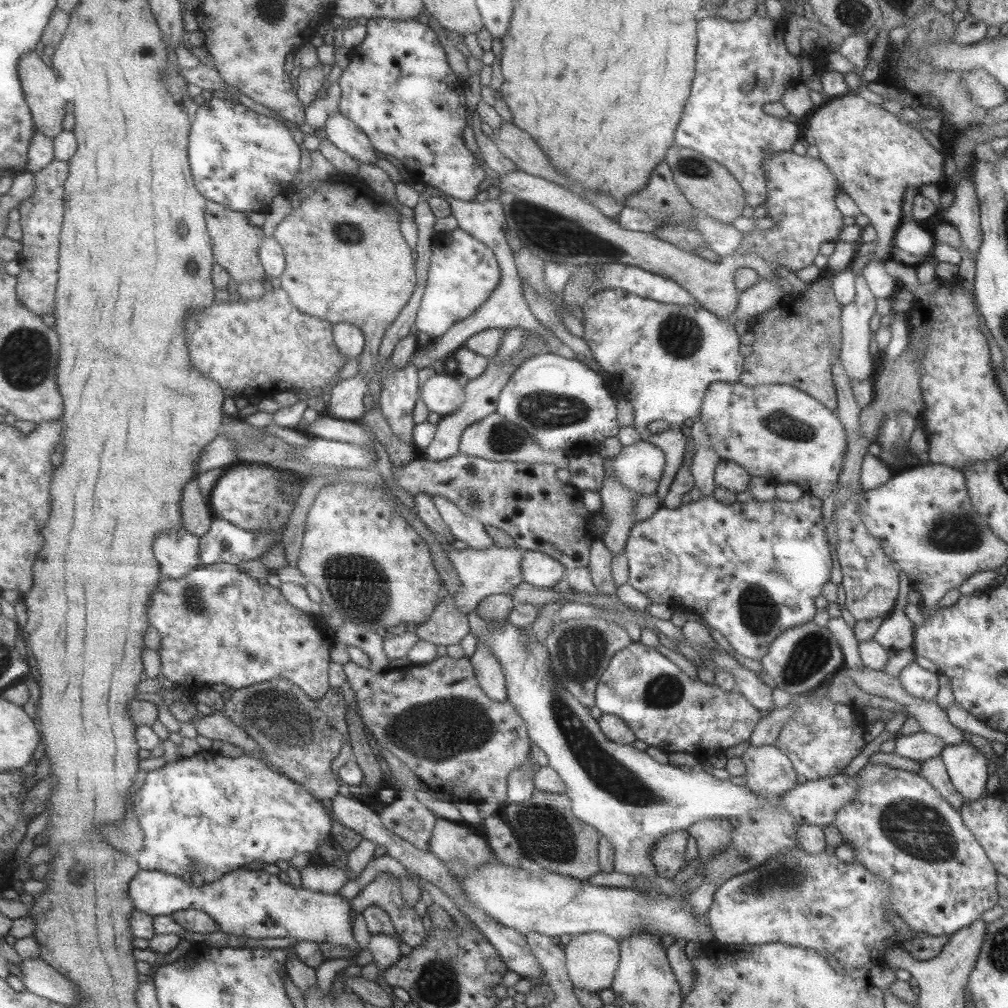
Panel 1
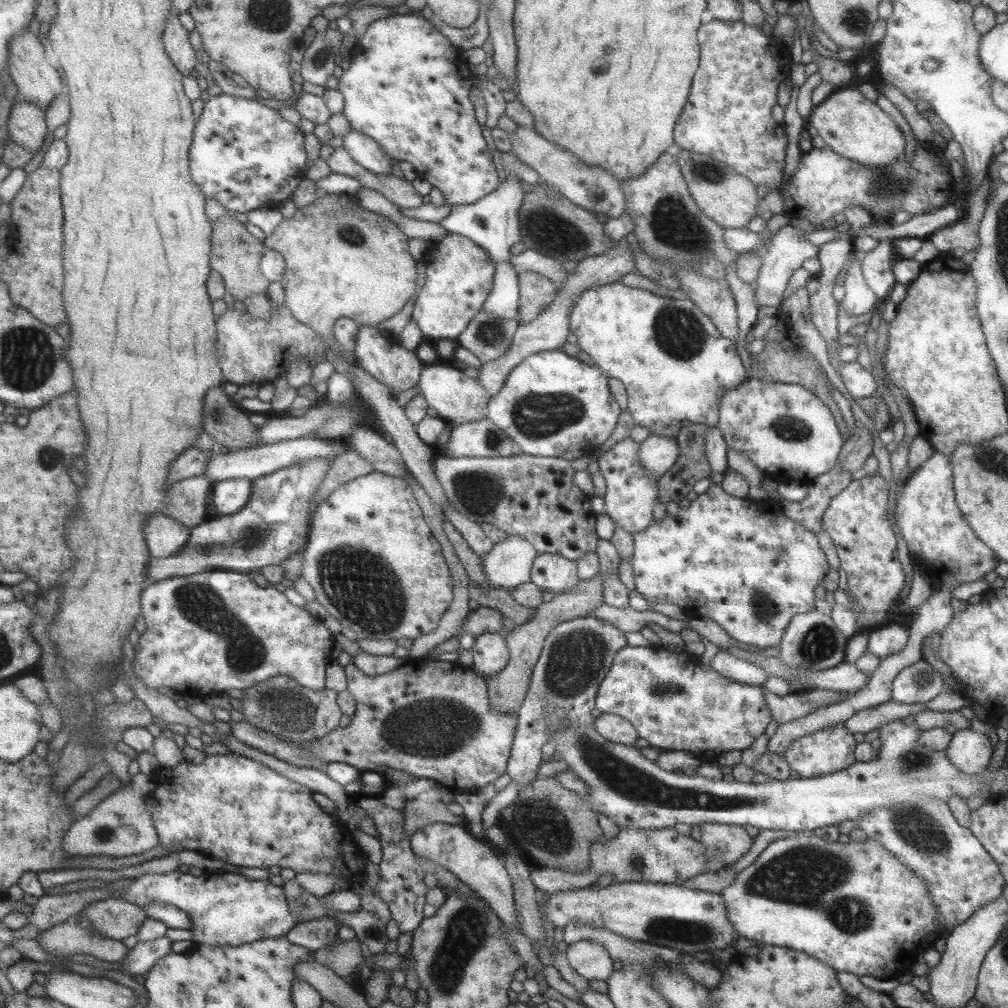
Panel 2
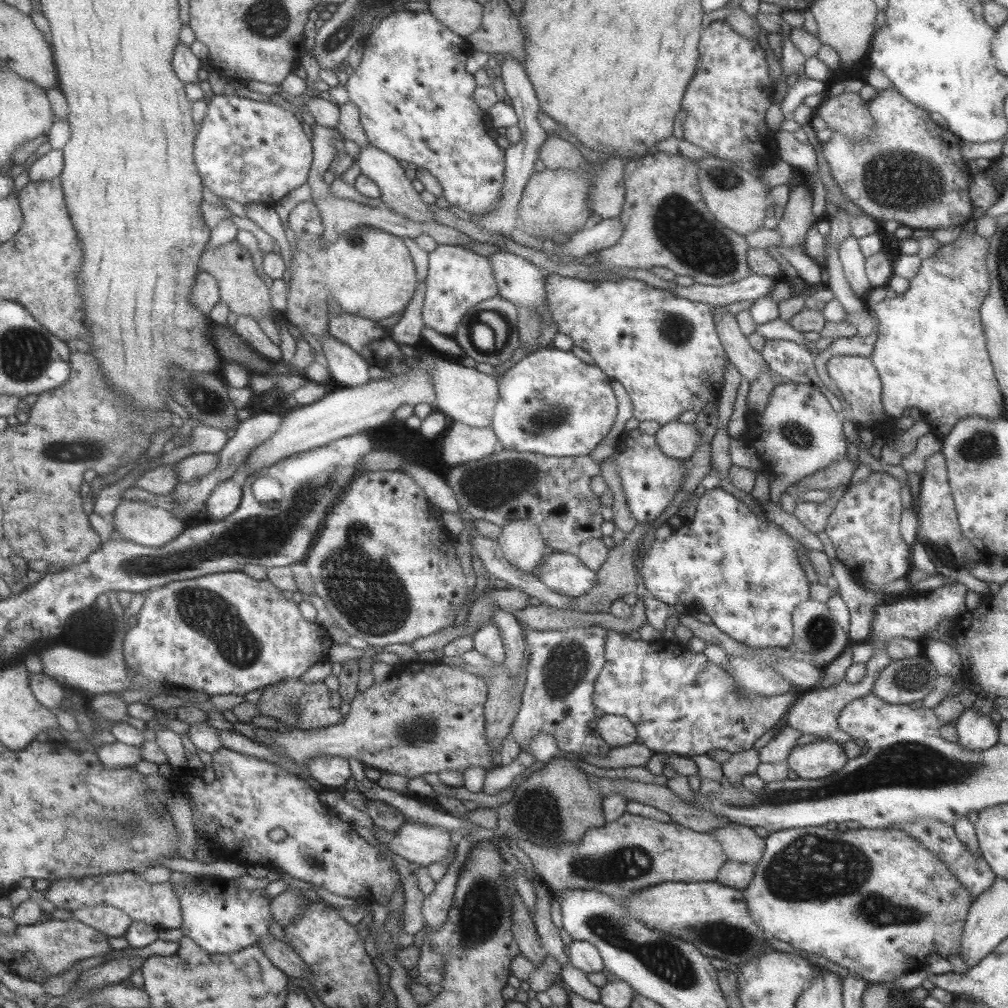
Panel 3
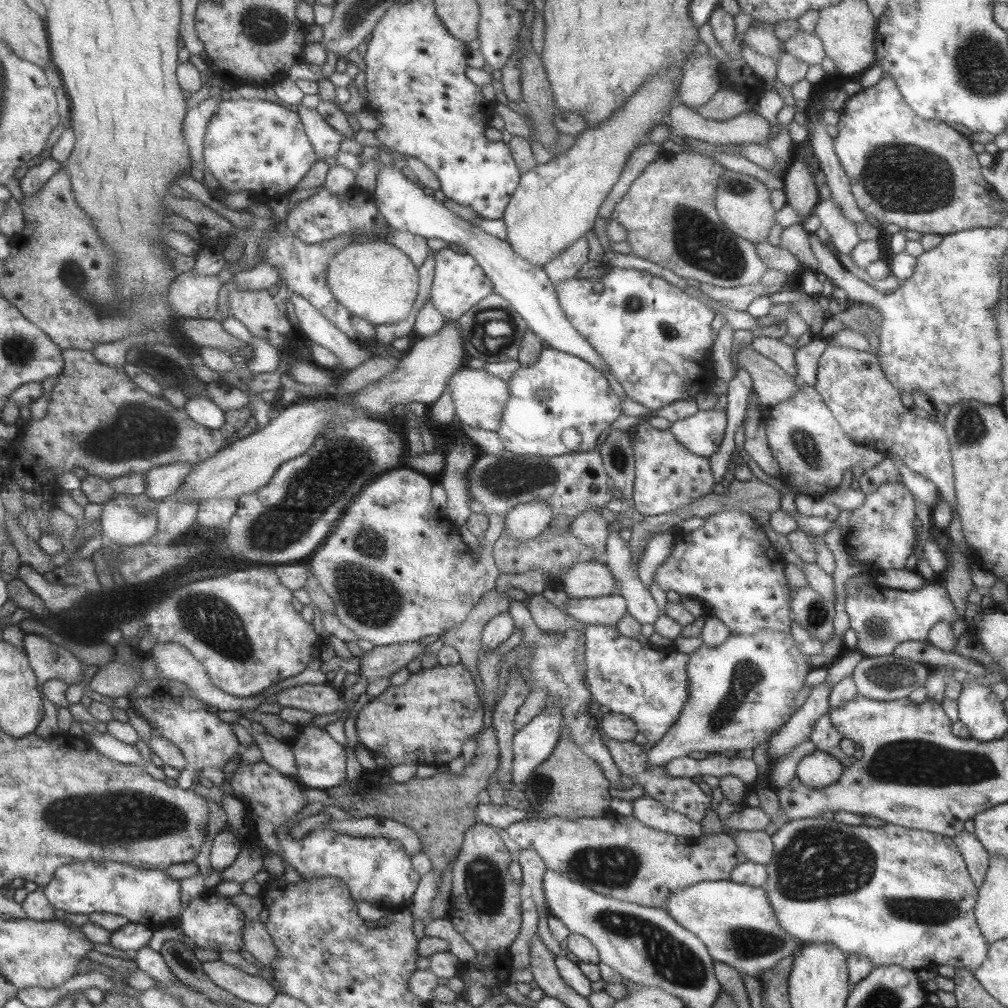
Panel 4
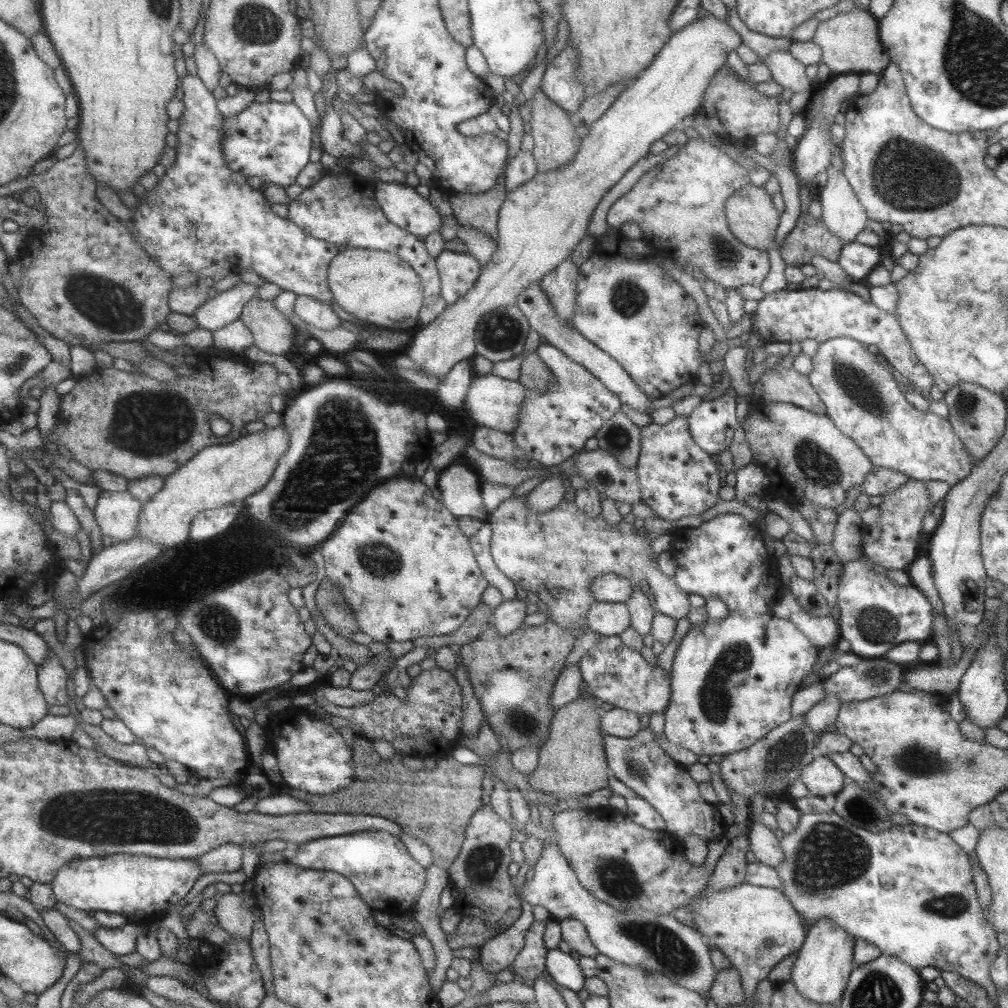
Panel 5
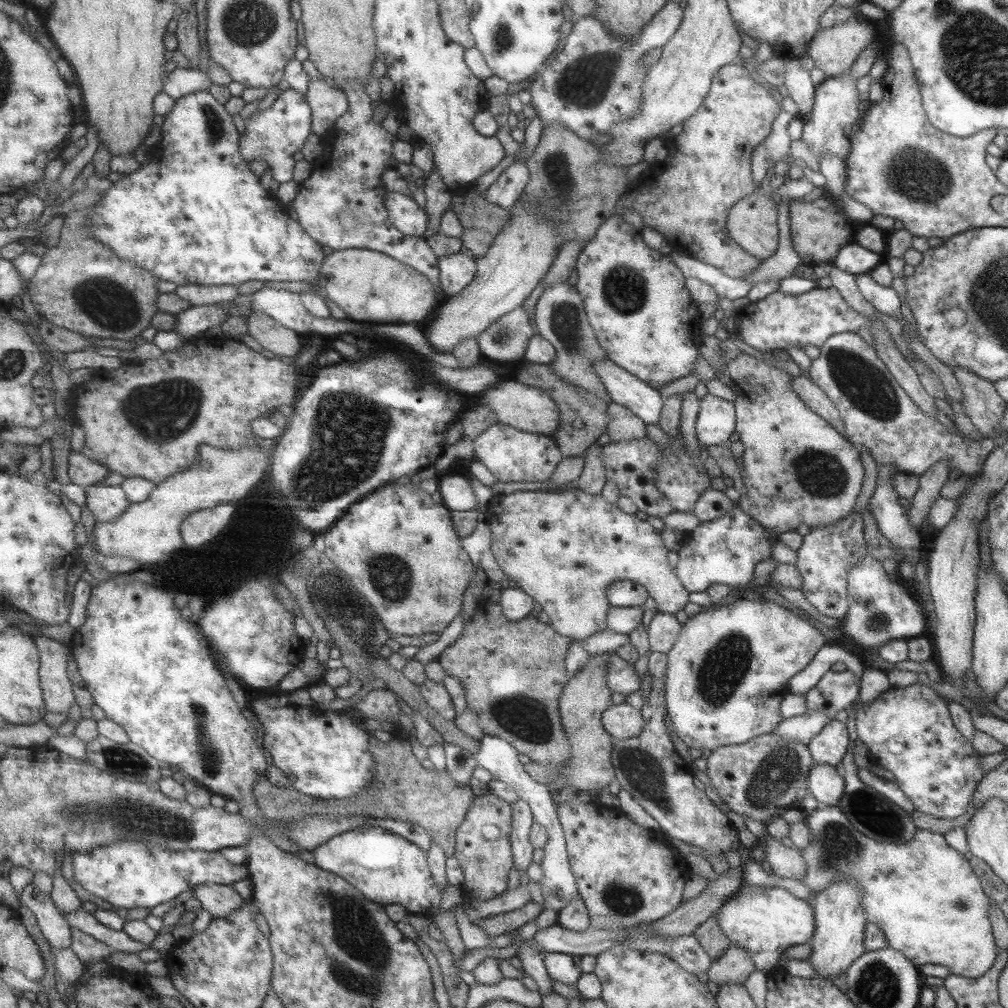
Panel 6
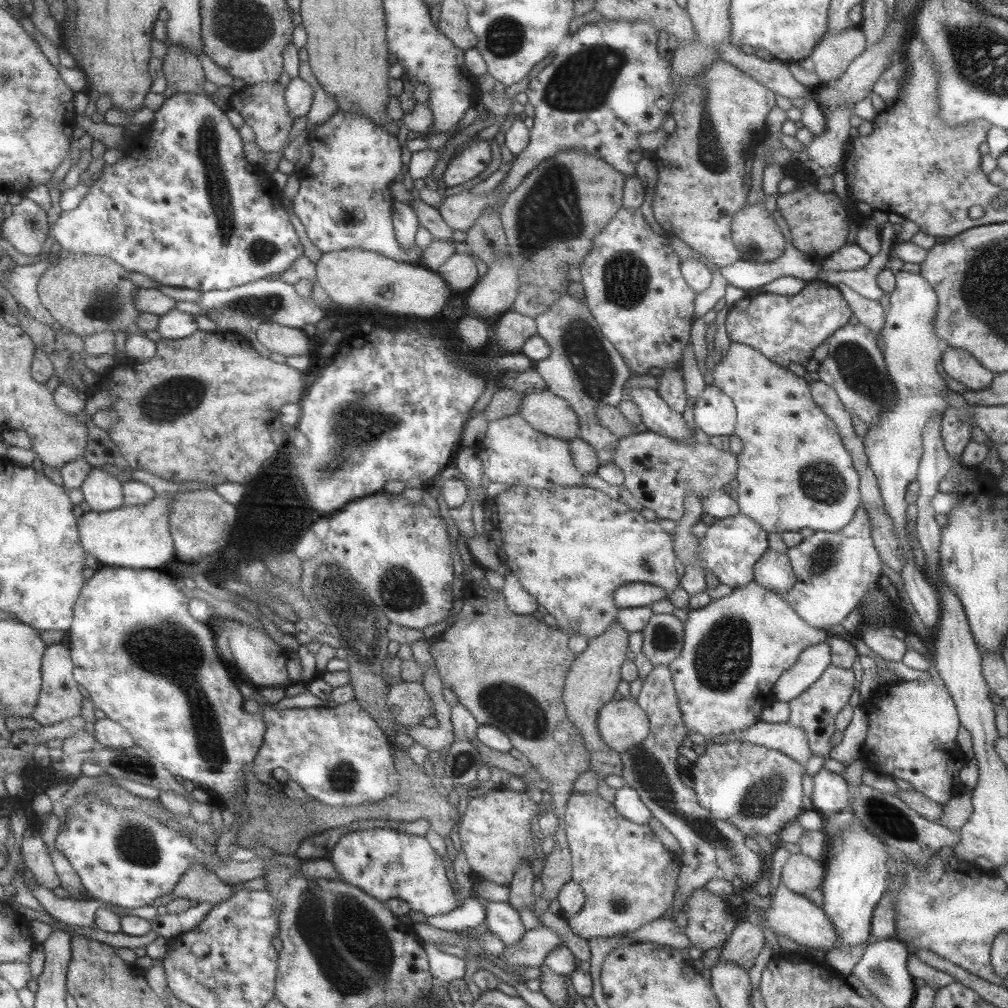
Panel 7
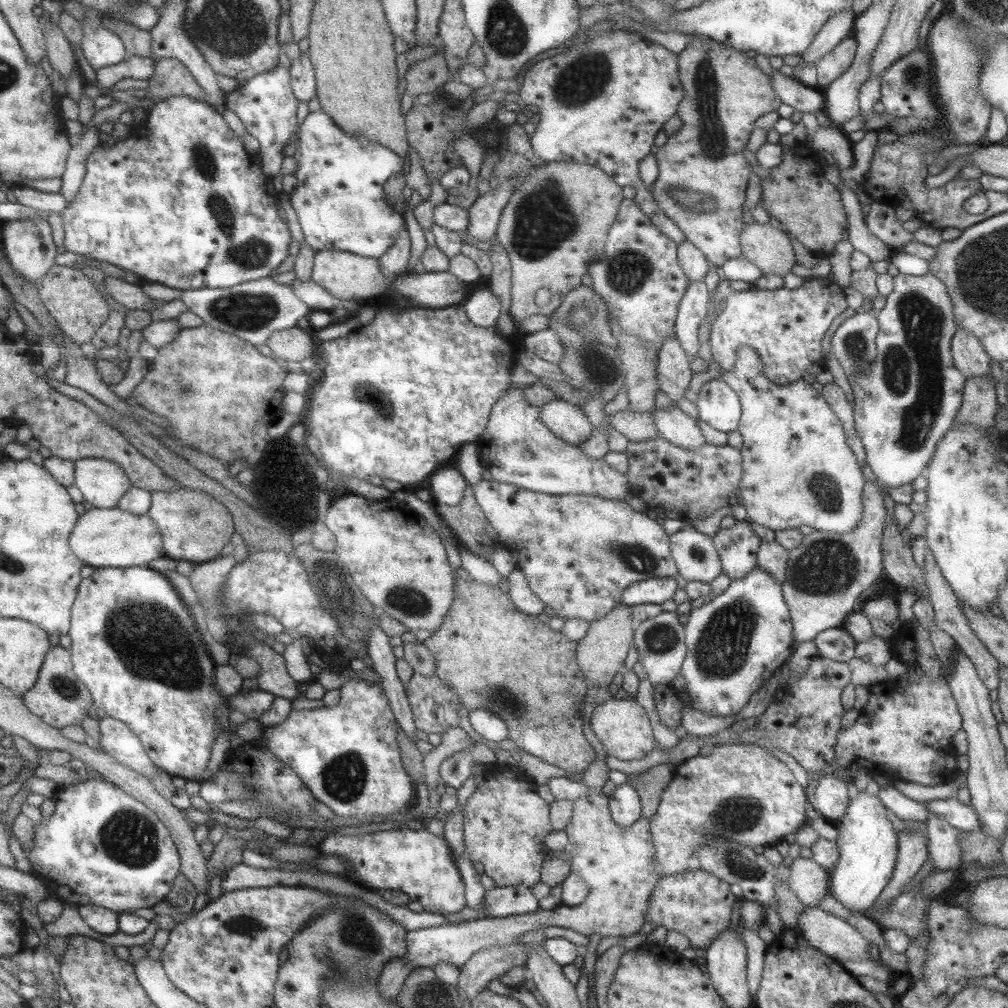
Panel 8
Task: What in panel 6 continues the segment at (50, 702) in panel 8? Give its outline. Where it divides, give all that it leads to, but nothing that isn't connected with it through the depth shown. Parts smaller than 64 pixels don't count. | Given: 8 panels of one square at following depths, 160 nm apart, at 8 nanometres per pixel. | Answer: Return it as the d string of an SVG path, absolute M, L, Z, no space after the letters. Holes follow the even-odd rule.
M40 635L33 642L39 652L38 677L45 711L67 713L74 702L72 684L65 673L69 646Z

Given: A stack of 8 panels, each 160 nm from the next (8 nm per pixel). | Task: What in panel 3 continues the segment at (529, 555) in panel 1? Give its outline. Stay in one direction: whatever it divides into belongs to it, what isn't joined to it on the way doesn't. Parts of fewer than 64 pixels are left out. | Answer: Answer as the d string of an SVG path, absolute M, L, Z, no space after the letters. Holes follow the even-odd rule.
M554 551L554 553L547 554L545 562L542 564L540 571L535 572L537 580L543 582L548 588L557 594L563 596L581 597L585 592L589 591L595 585L597 579L596 572L589 570L587 566L581 564L577 556L573 556L567 551Z

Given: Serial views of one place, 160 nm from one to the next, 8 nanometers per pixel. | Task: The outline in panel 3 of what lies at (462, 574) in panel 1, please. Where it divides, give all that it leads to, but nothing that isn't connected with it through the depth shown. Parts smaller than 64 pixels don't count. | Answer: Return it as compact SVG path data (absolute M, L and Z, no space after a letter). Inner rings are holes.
M529 519L505 523L500 527L496 541L507 562L521 572L533 573L545 550L538 528Z

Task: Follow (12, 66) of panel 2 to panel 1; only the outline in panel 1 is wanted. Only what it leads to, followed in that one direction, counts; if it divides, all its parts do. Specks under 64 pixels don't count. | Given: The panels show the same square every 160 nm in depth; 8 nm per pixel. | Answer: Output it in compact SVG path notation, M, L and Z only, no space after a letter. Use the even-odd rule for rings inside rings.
M35 51L26 52L17 61L17 72L23 89L25 103L28 105L34 129L50 139L57 137L63 131L63 114L65 116L65 100L57 98L57 76Z

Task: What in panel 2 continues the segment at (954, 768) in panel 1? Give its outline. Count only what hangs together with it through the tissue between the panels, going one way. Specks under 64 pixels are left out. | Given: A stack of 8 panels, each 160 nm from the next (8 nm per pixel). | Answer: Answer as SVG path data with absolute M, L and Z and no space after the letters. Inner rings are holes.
M969 727L952 734L945 752L961 772L972 775L986 768L992 750L987 735Z

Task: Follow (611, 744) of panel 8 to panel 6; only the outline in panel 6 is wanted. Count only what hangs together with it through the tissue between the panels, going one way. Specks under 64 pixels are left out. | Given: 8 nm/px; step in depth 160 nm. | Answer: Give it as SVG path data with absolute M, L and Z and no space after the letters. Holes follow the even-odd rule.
M629 704L610 705L601 716L605 732L614 740L625 740L637 736L643 728L644 721L637 708Z

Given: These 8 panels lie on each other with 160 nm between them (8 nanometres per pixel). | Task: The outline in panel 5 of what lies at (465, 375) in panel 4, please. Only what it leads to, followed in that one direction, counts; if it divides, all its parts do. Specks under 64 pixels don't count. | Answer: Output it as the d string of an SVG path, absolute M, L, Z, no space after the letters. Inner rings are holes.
M493 374L477 375L470 380L464 398L464 407L475 426L494 428L511 433L518 421L521 405L528 390L519 382Z

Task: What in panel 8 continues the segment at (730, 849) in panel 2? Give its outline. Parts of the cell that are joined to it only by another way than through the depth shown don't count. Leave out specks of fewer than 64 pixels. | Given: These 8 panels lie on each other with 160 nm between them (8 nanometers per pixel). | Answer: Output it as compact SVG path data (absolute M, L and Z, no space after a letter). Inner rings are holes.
M797 857L790 866L787 884L805 906L818 906L828 894L829 872L814 860Z

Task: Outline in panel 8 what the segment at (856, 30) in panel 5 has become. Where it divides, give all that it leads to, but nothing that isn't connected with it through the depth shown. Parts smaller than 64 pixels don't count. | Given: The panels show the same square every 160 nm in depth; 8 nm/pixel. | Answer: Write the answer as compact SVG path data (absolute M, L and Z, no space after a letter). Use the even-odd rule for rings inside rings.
M850 35L840 40L827 54L820 56L815 62L816 85L827 87L833 82L853 60L857 43Z

